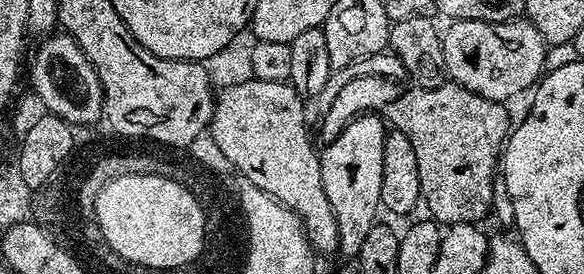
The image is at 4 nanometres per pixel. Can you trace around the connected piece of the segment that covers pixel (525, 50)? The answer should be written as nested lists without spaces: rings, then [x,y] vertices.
[[[523,17],[513,18],[511,22],[457,18],[449,21],[447,25],[448,31],[445,29],[442,34],[444,69],[447,77],[457,86],[462,86],[486,100],[507,103],[508,98],[518,97],[523,90],[531,91],[545,73],[544,61],[548,55],[549,43],[544,41],[542,32],[538,32],[536,25]]]

